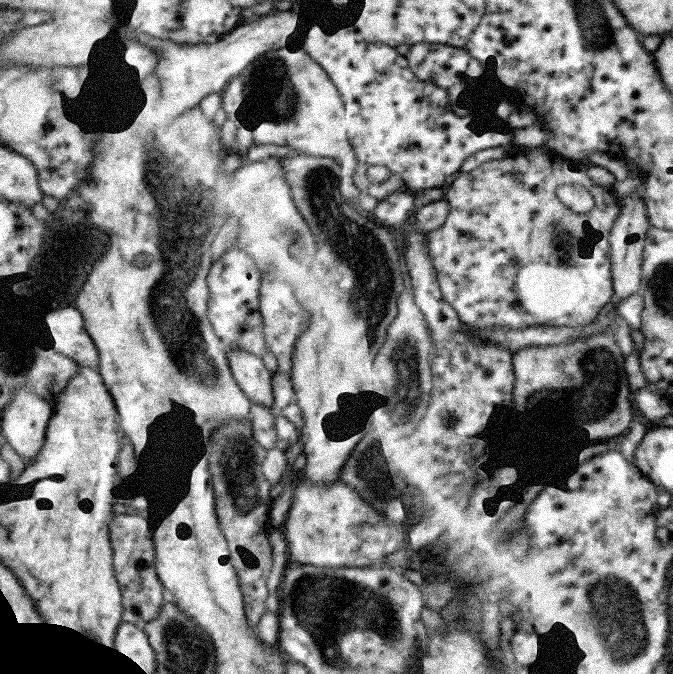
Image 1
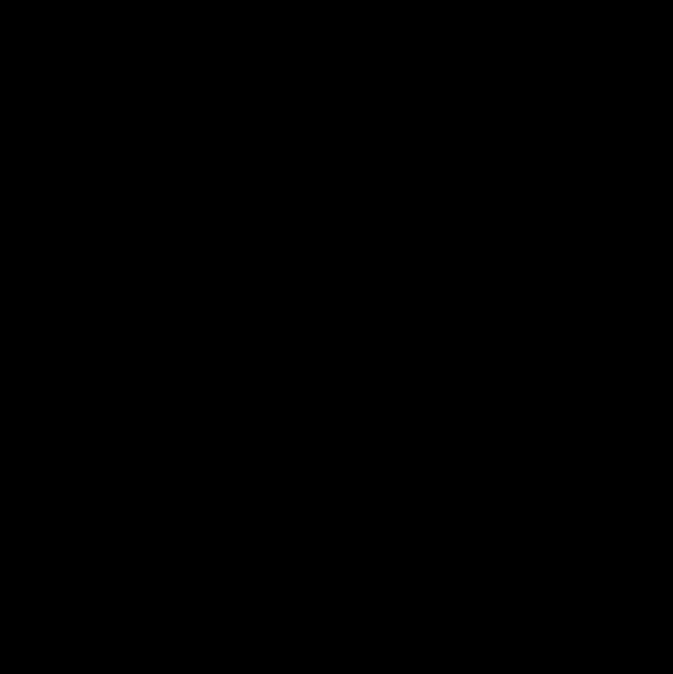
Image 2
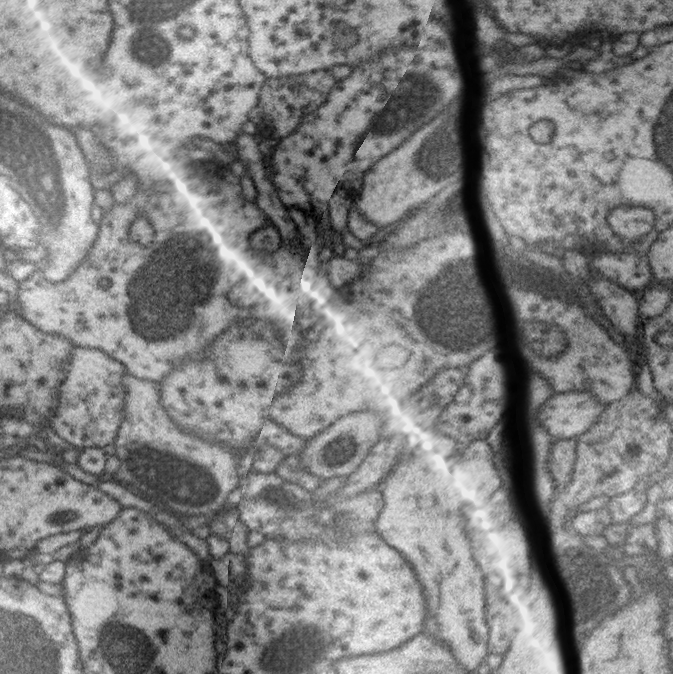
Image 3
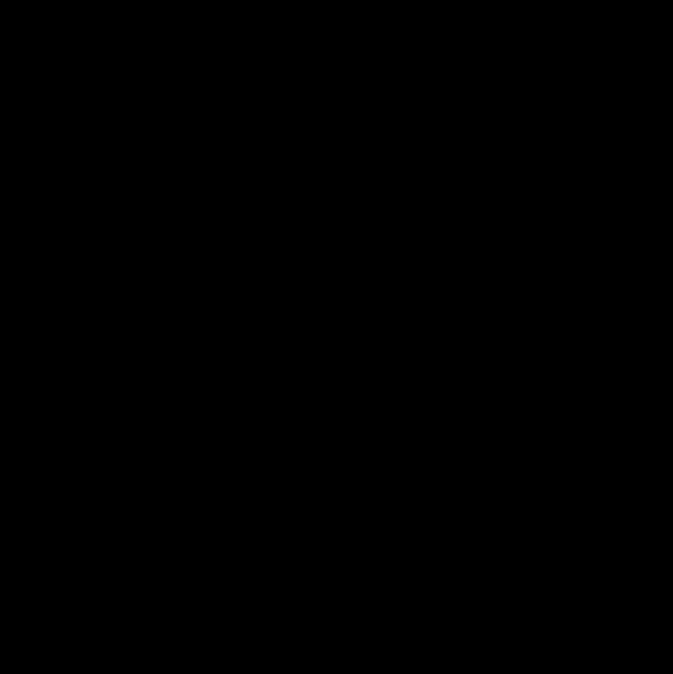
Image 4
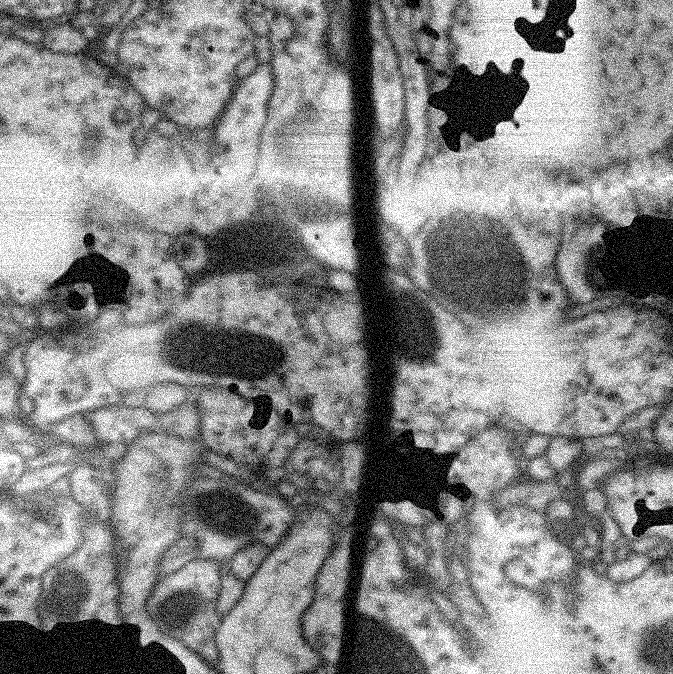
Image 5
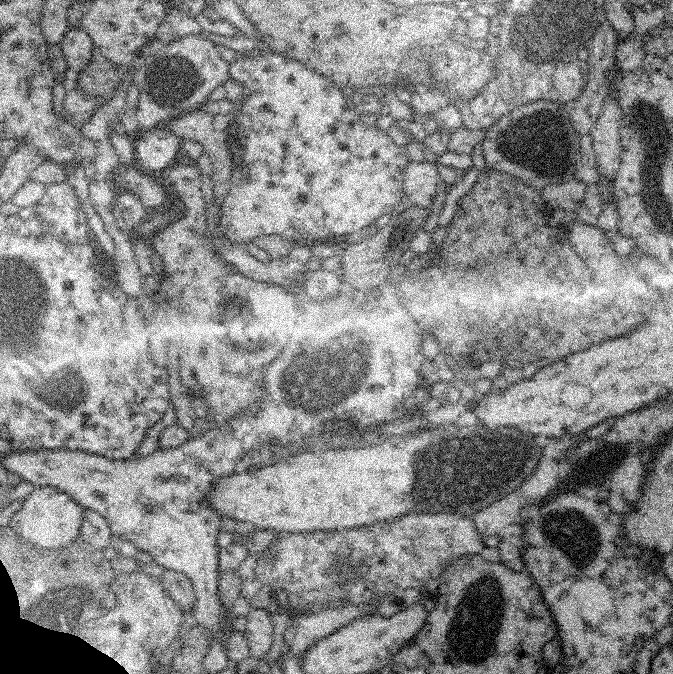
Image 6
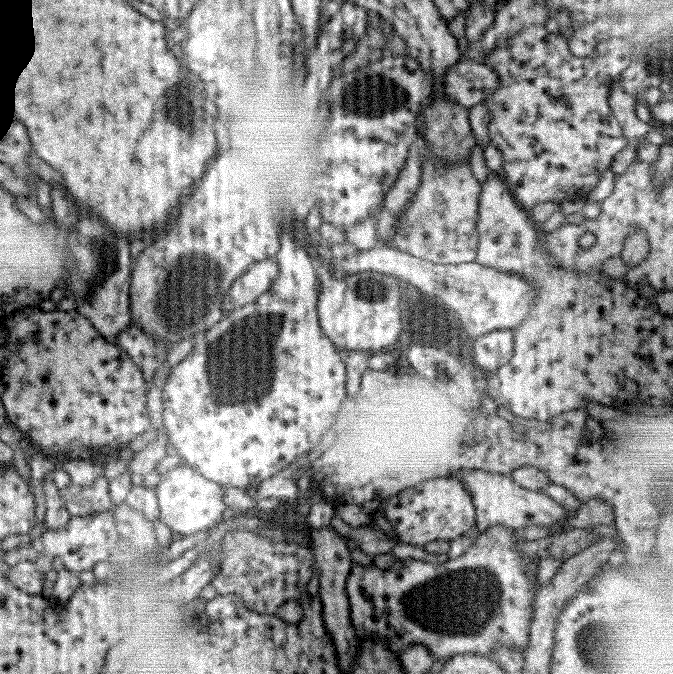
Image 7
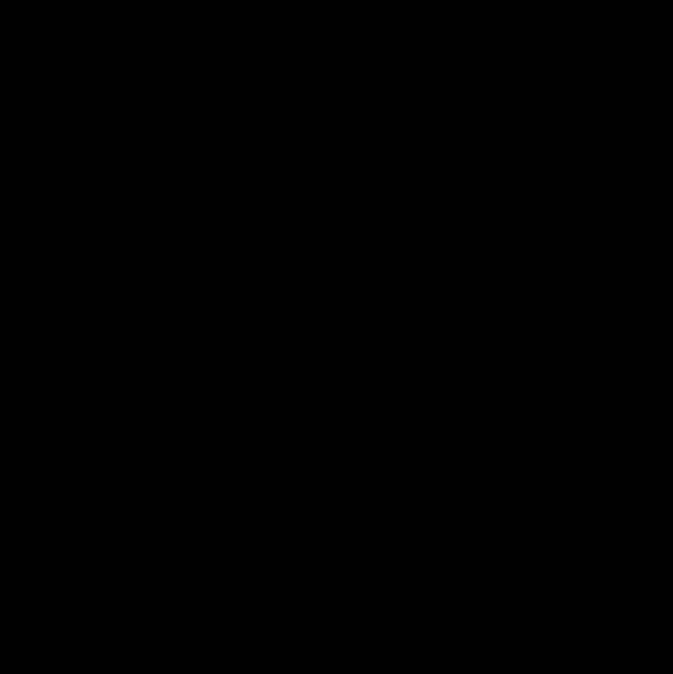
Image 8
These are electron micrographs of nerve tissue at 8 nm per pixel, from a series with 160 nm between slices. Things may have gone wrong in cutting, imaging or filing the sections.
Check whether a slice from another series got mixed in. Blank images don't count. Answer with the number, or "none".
6

